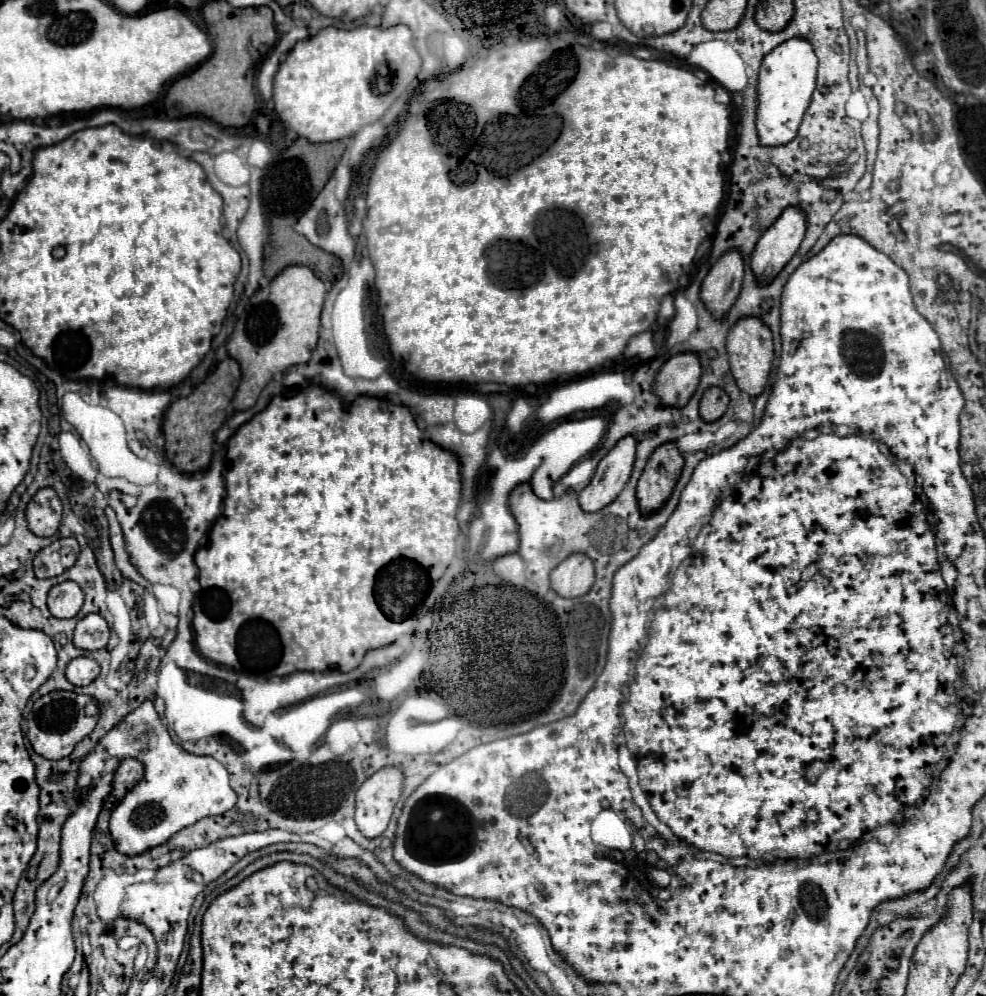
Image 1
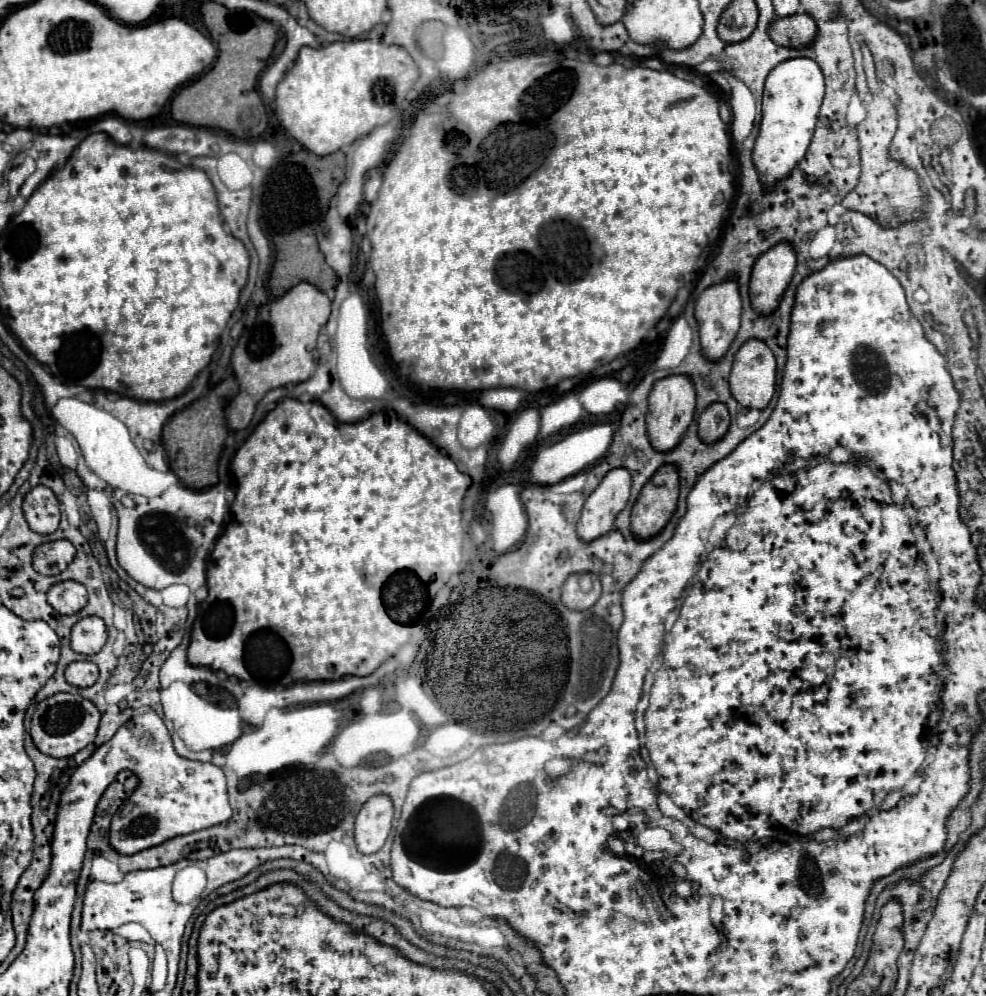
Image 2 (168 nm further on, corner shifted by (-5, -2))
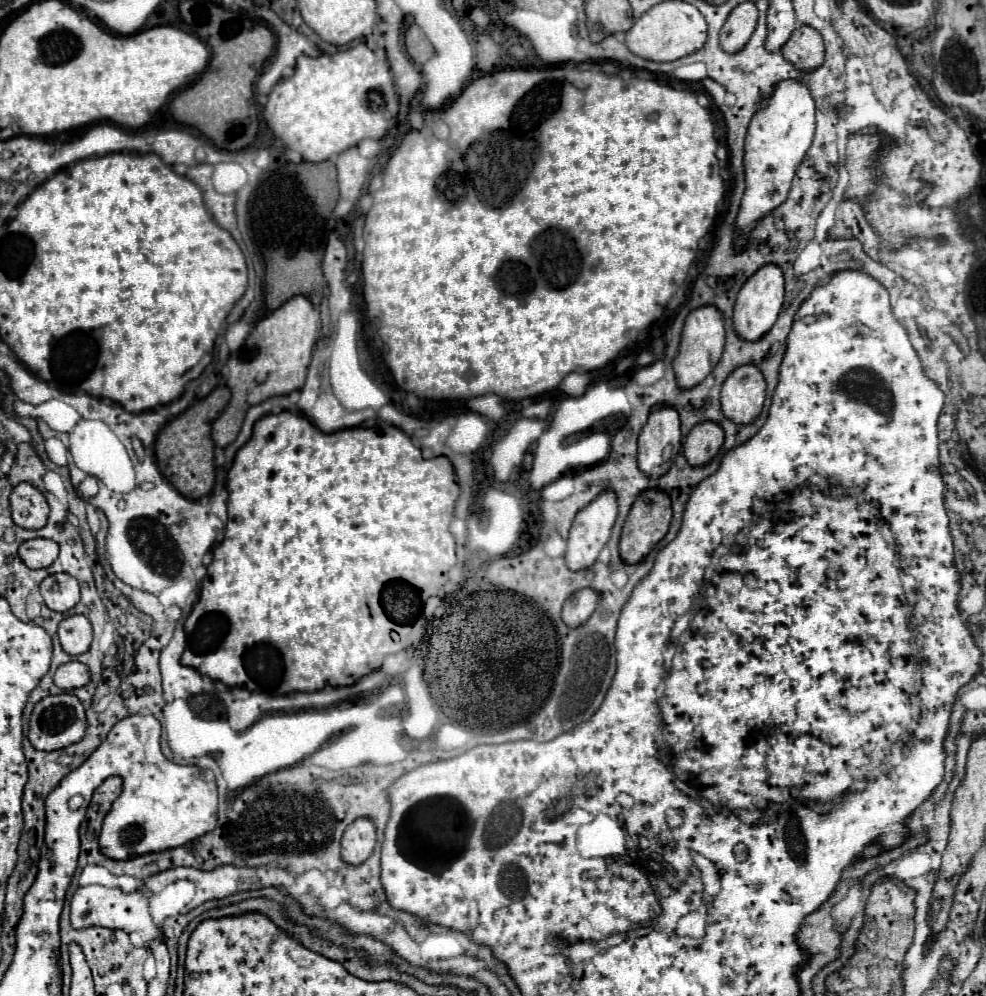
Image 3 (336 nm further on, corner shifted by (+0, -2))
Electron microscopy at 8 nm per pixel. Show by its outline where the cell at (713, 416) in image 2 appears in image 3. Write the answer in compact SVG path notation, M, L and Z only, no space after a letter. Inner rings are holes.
M705 420L697 424L683 446L683 454L691 466L707 464L721 448L723 444L723 428L719 424L713 424L711 420Z

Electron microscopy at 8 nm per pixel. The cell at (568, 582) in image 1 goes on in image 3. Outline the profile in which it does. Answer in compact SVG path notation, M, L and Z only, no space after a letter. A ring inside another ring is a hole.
M591 588L577 590L573 596L569 596L569 600L565 600L563 622L567 626L573 626L573 628L583 624L593 614L597 600L599 600L599 596L595 590L591 590Z

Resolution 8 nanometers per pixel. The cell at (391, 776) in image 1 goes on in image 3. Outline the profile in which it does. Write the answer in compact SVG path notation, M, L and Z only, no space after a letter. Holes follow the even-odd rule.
M357 818L351 822L341 840L341 856L347 864L365 862L377 842L377 828L369 818Z

